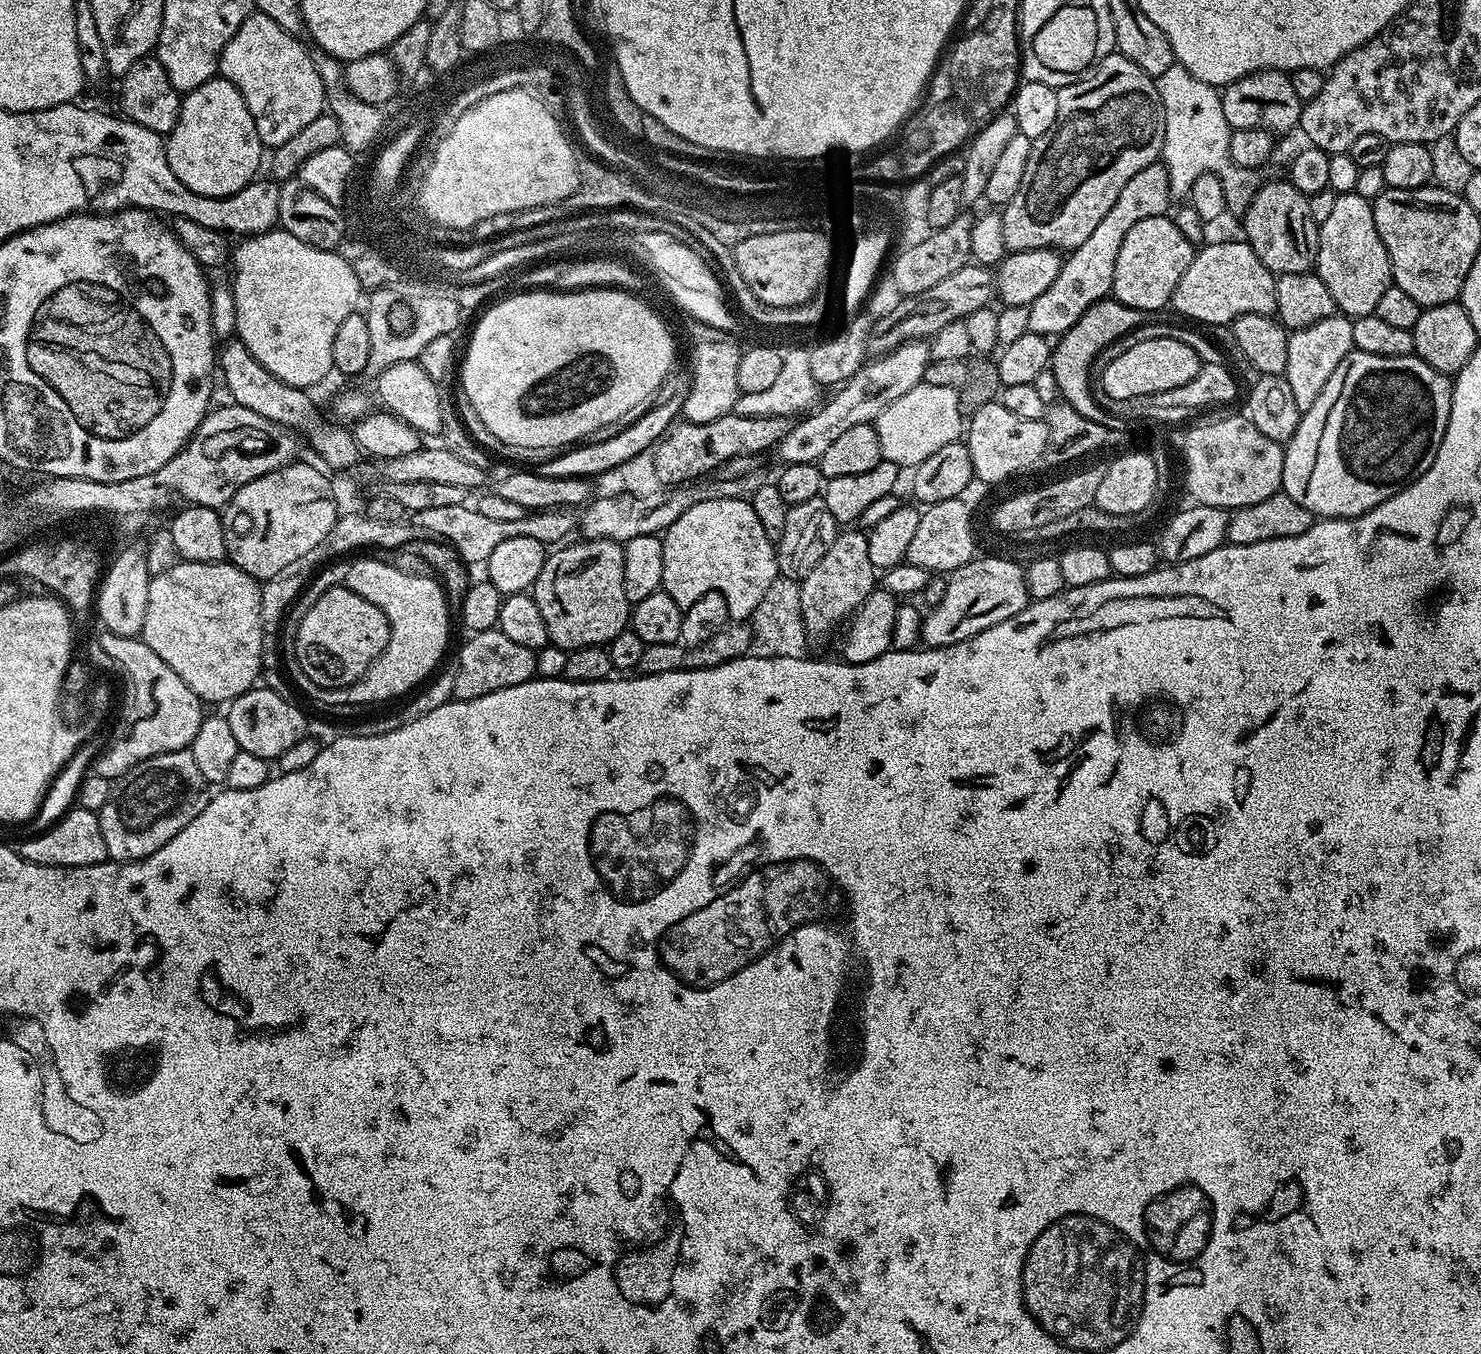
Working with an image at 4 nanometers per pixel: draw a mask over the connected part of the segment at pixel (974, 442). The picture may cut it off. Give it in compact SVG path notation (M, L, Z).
M993 402L982 406L976 412L971 413L969 422L966 424L966 443L970 450L970 462L972 463L972 474L977 481L984 484L1000 484L1003 480L1008 480L1011 476L1016 476L1019 472L1024 472L1027 468L1038 465L1044 459L1044 452L1048 449L1048 427L1044 420L1034 418L1017 418L1006 410L999 402Z

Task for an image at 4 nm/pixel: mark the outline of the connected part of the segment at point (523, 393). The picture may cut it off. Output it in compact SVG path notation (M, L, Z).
M586 288L572 292L520 290L517 293L517 296L508 296L505 300L498 301L493 308L485 310L484 317L477 322L476 329L468 340L468 353L465 354L464 365L460 368L460 384L464 387L464 396L468 399L473 414L480 419L481 426L494 439L517 441L520 444L560 444L561 438L572 438L575 442L580 442L585 438L595 437L599 428L611 429L615 420L623 421L627 412L635 413L641 406L647 405L661 391L660 383L669 379L673 371L672 359L676 356L672 336L668 333L667 326L660 321L659 314L651 312L640 301L639 295L621 291L619 288Z

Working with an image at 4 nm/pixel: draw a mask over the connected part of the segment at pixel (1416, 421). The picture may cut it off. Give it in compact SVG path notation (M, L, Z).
M1353 350L1338 362L1338 370L1330 374L1330 382L1322 386L1314 406L1300 418L1300 425L1284 449L1282 491L1298 506L1306 506L1313 517L1349 520L1377 508L1410 486L1430 466L1442 446L1450 418L1453 381L1445 373L1434 370L1425 360L1413 354L1398 358L1382 358L1382 354L1366 354Z

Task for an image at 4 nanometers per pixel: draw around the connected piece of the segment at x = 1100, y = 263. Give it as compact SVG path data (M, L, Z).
M1157 162L1146 166L1146 170L1138 170L1130 182L1126 182L1122 194L1118 194L1114 206L1103 216L1102 222L1098 222L1090 238L1082 242L1082 246L1071 249L1063 257L1058 278L1050 282L1048 289L1043 294L1038 294L1034 302L1028 305L1030 310L1030 326L1028 330L1039 336L1059 338L1063 332L1070 330L1094 302L1105 299L1112 291L1112 279L1114 278L1114 262L1118 262L1118 250L1122 247L1122 238L1126 238L1127 232L1132 229L1142 218L1154 218L1163 216L1169 211L1168 203L1173 203L1170 178L1163 163Z

